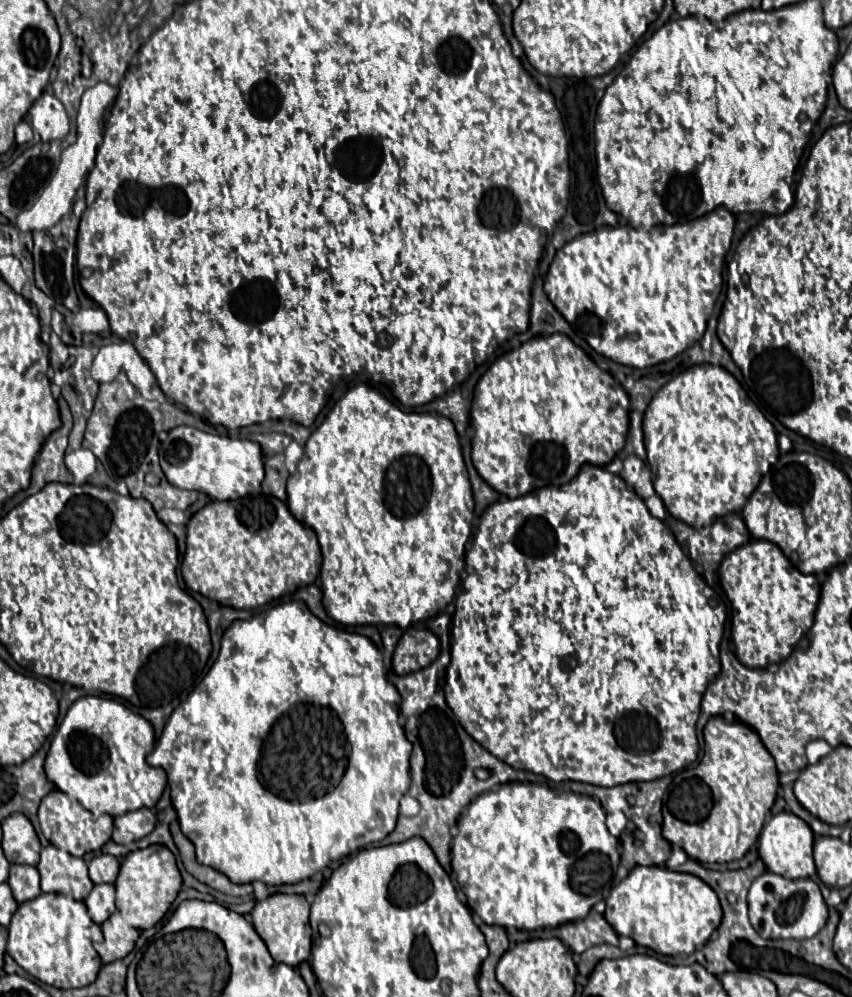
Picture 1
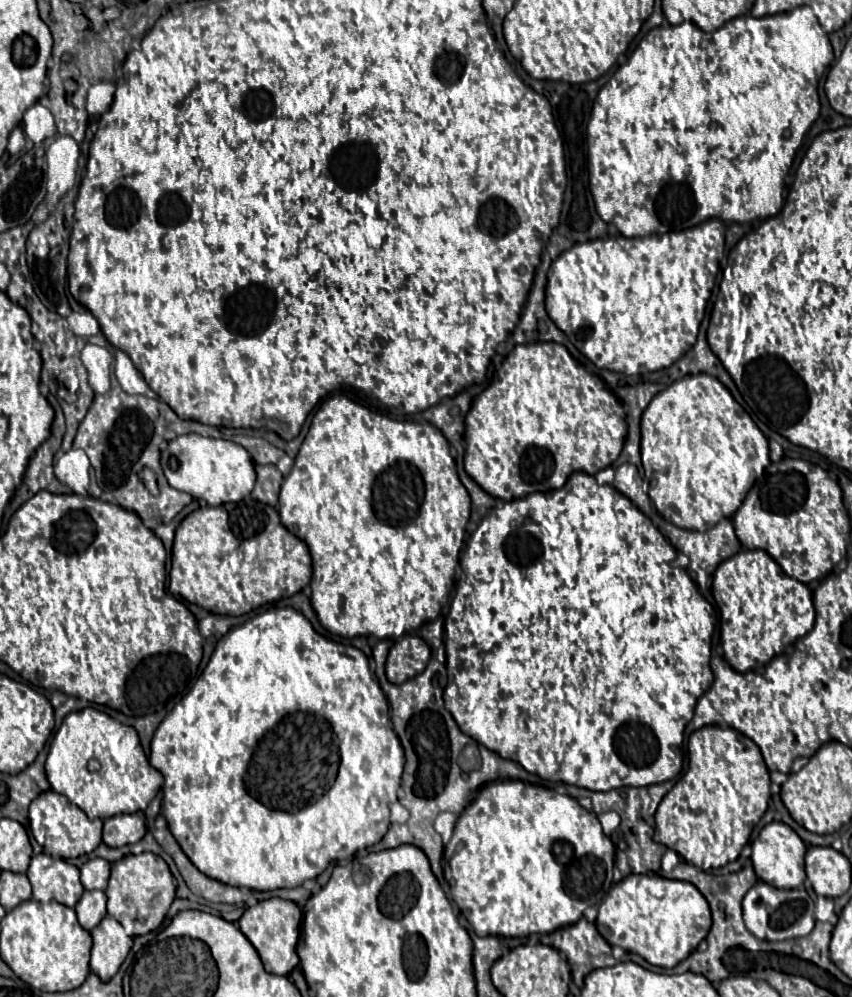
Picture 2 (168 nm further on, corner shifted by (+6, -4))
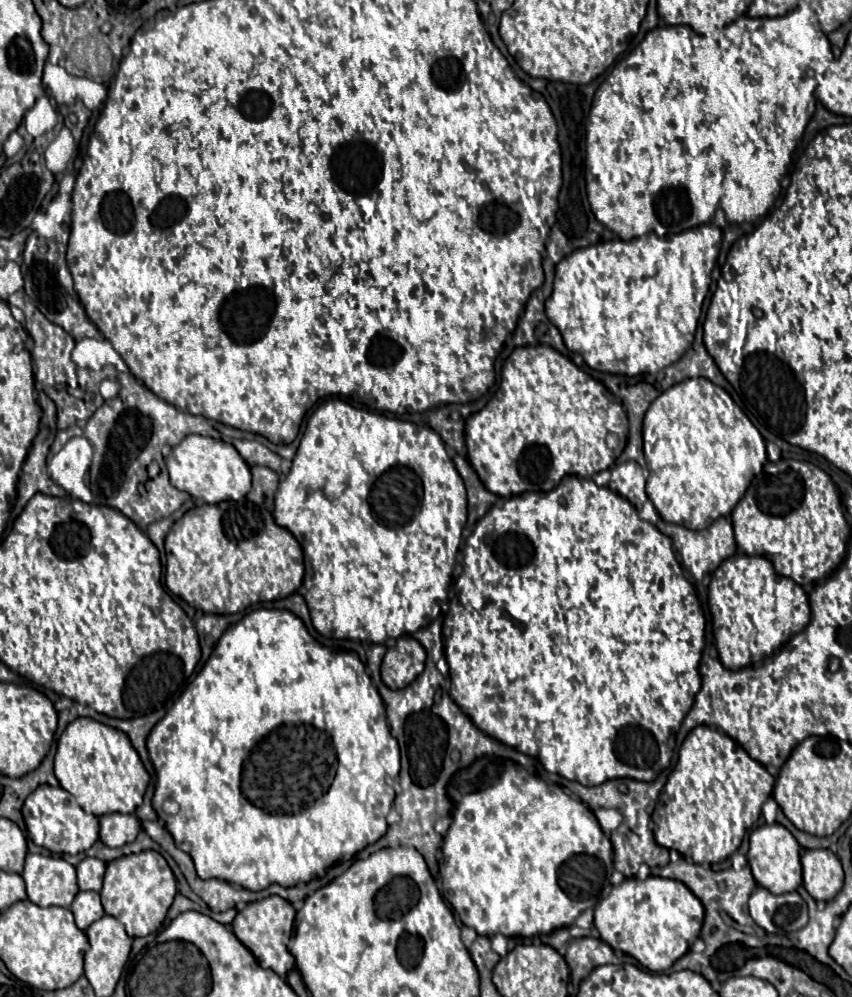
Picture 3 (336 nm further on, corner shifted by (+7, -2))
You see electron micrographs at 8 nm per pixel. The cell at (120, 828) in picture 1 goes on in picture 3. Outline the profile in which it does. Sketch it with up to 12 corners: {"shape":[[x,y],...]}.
{"shape":[[136,815],[100,817],[100,841],[106,847],[132,843],[140,831]]}

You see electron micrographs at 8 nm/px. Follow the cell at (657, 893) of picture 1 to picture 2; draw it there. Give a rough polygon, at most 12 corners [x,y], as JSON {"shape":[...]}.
{"shape":[[629,875],[599,905],[609,945],[669,969],[707,937],[687,881]]}

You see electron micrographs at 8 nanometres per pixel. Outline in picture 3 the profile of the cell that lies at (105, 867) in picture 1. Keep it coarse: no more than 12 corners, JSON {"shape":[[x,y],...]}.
{"shape":[[96,857],[78,863],[80,891],[100,891],[106,863]]}

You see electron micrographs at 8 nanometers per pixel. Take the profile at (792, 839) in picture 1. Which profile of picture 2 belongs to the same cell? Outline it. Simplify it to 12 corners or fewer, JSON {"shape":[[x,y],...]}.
{"shape":[[765,825],[751,847],[761,881],[803,885],[807,847],[789,825]]}

